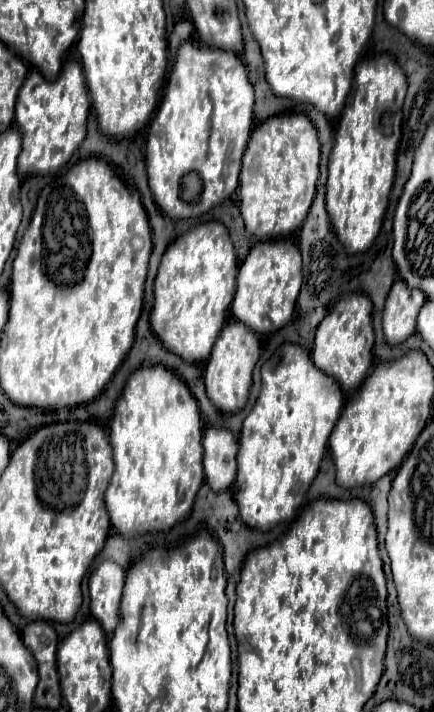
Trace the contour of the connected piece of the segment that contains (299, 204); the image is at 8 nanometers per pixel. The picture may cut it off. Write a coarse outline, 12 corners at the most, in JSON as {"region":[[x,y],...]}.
{"region":[[275,114],[243,154],[255,238],[305,220],[319,178],[311,118]]}

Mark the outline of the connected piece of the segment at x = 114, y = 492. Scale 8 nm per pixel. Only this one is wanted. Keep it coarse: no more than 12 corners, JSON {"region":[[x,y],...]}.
{"region":[[137,368],[109,426],[115,532],[169,530],[203,482],[197,400]]}

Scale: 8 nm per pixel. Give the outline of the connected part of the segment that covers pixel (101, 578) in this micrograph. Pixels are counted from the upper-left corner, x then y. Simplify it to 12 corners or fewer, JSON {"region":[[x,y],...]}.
{"region":[[105,560],[89,578],[91,614],[107,634],[119,618],[125,570]]}

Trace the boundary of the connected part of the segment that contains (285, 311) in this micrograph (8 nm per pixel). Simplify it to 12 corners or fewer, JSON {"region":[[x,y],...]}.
{"region":[[257,242],[239,266],[231,312],[257,334],[293,316],[301,252]]}

